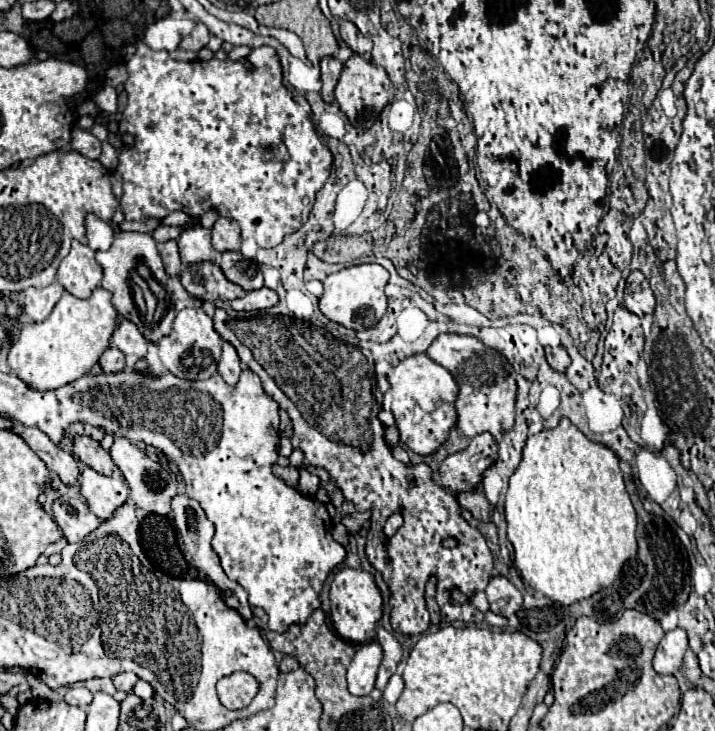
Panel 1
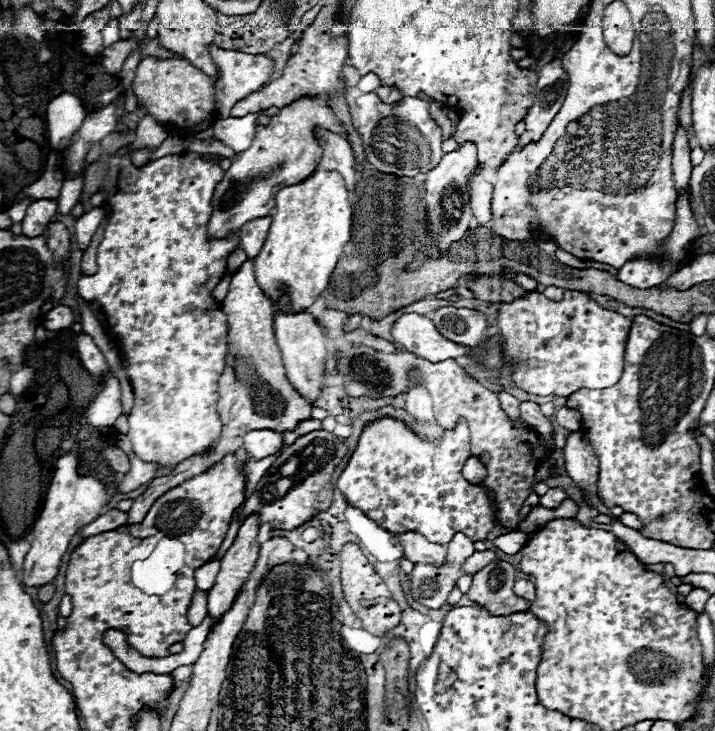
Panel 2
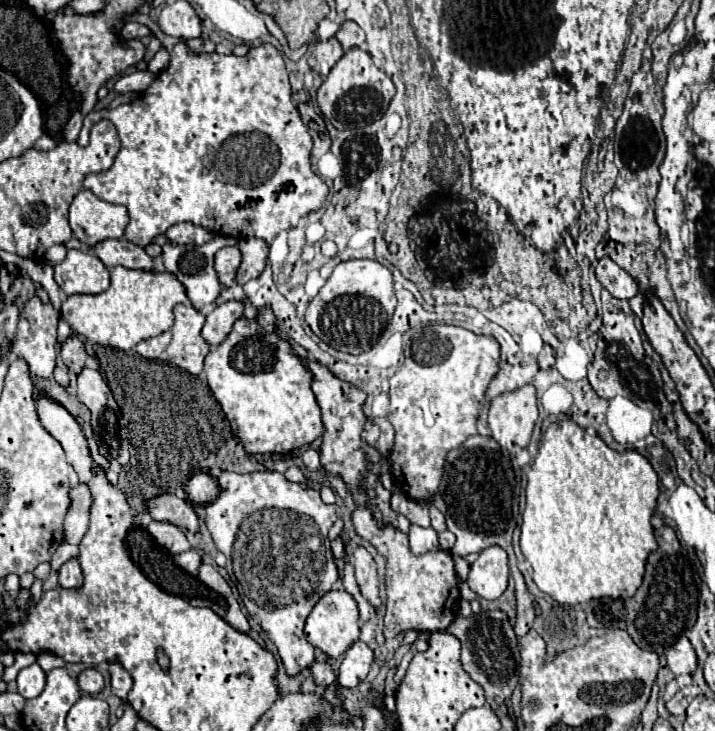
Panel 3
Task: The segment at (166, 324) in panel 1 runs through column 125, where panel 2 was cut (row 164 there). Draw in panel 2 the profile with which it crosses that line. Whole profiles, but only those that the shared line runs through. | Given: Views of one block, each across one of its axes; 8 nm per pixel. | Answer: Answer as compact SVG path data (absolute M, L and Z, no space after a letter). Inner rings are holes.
M302 98L292 106L282 108L278 116L272 116L272 122L268 126L256 128L252 146L232 162L232 166L224 174L224 180L214 190L208 240L220 240L230 232L238 232L248 220L268 216L274 208L274 196L282 186L298 184L316 170L322 158L322 150L312 134L314 124L346 136L344 128L334 120L332 110L324 106L324 100L310 98Z

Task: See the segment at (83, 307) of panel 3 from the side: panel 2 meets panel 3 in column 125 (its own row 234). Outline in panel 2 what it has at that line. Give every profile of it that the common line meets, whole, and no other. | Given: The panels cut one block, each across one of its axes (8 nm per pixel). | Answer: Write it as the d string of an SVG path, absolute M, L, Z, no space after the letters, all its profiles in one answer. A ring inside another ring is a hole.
M316 168L308 180L302 180L300 184L292 184L288 188L282 188L276 194L276 214L272 212L272 224L270 232L266 236L266 242L260 250L260 254L254 258L254 274L262 290L270 296L270 300L276 300L278 284L286 284L290 288L290 298L294 304L294 310L306 310L316 302L320 292L326 288L330 274L342 254L344 244L350 240L350 226L352 226L352 208L348 200L348 190L344 184L344 178L338 172Z

